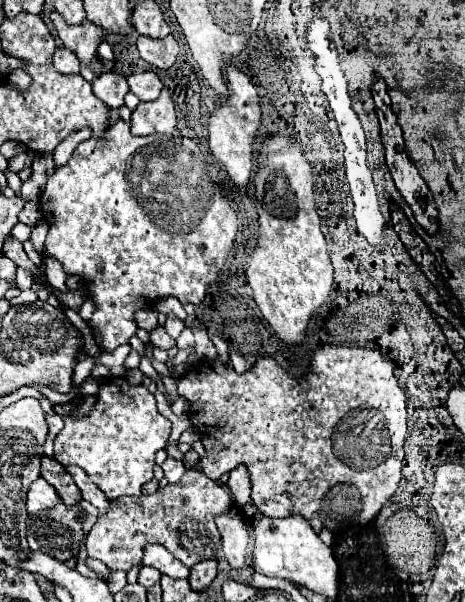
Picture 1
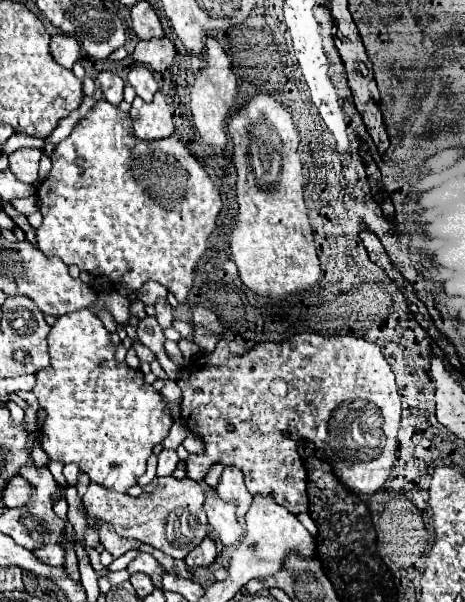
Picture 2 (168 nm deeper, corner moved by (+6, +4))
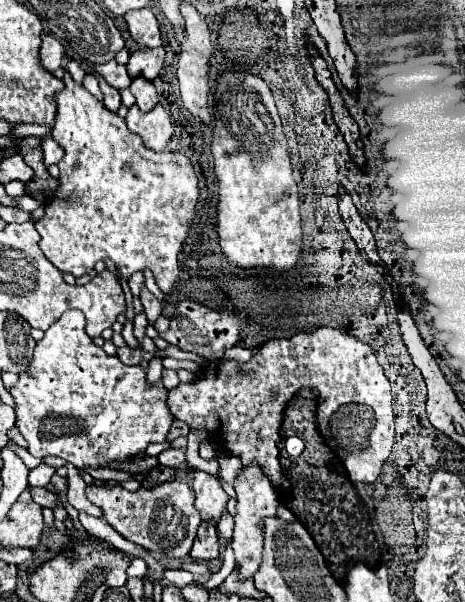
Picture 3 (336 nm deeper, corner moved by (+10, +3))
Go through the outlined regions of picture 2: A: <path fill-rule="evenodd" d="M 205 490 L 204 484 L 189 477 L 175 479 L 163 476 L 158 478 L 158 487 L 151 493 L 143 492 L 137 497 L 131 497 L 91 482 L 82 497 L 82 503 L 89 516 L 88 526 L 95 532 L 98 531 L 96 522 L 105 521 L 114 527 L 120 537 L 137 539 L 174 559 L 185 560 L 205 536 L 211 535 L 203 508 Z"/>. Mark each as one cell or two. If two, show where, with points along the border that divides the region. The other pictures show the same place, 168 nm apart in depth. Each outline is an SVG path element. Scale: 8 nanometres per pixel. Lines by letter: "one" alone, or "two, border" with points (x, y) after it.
A: one

